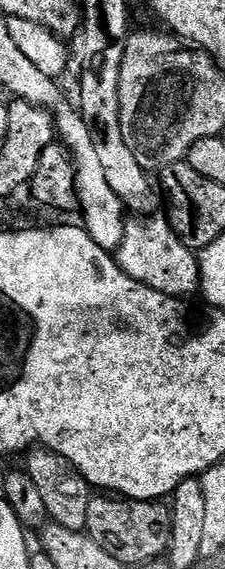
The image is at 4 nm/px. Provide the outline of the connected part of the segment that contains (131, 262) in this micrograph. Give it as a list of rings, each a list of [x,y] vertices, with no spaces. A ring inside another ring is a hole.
[[[136,216],[125,225],[124,239],[114,257],[120,269],[134,280],[167,294],[169,298],[184,298],[200,290],[199,257],[174,232],[167,217]]]

